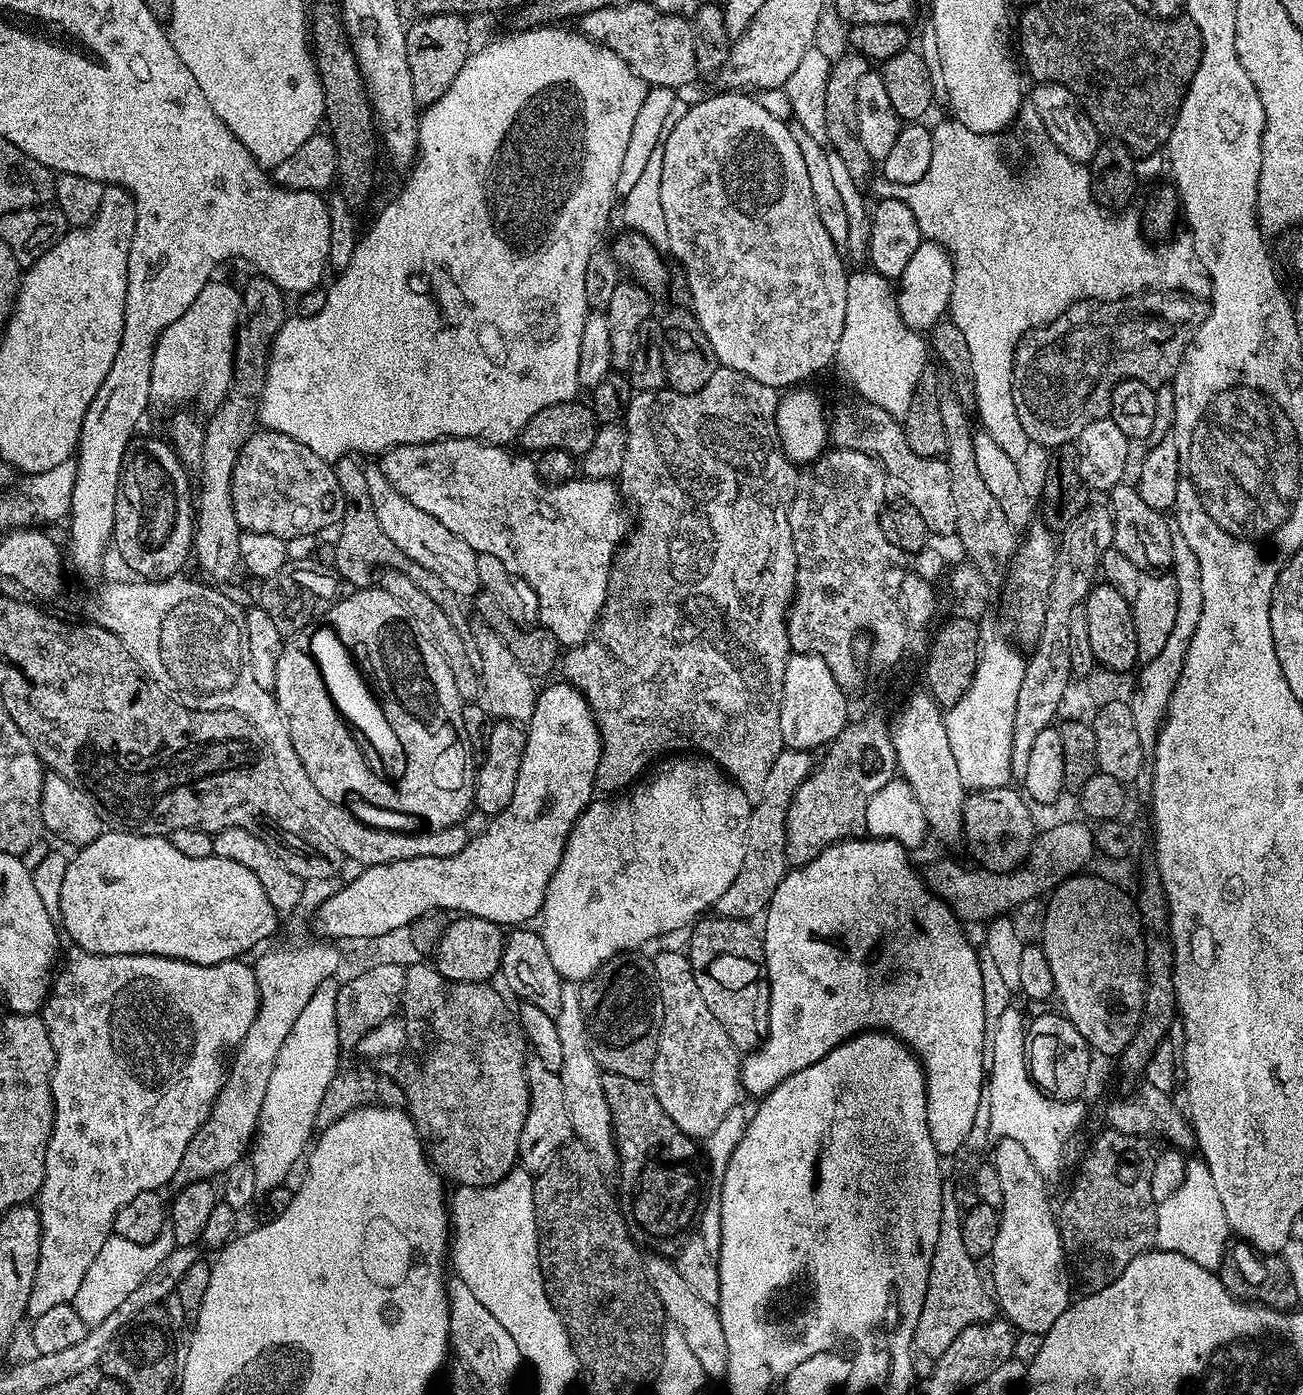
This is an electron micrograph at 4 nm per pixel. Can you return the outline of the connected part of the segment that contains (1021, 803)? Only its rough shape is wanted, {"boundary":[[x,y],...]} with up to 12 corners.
{"boundary":[[1015,787],[964,798],[963,843],[989,872],[1013,872],[1038,828]]}

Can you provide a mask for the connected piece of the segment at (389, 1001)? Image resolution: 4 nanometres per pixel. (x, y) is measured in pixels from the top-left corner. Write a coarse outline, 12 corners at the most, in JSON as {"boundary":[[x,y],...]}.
{"boundary":[[435,967],[338,990],[345,1053],[395,1080],[461,1188],[517,1163],[530,1051],[505,993]]}

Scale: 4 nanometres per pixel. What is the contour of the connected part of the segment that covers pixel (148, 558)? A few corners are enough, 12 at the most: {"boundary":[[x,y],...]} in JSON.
{"boundary":[[133,439],[114,552],[146,580],[193,555],[194,488],[171,443]]}

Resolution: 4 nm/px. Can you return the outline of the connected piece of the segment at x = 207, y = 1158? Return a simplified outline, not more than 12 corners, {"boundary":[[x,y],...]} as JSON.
{"boundary":[[292,940],[254,960],[258,1014],[177,1185],[245,1159],[278,1050],[322,982],[331,943]]}

